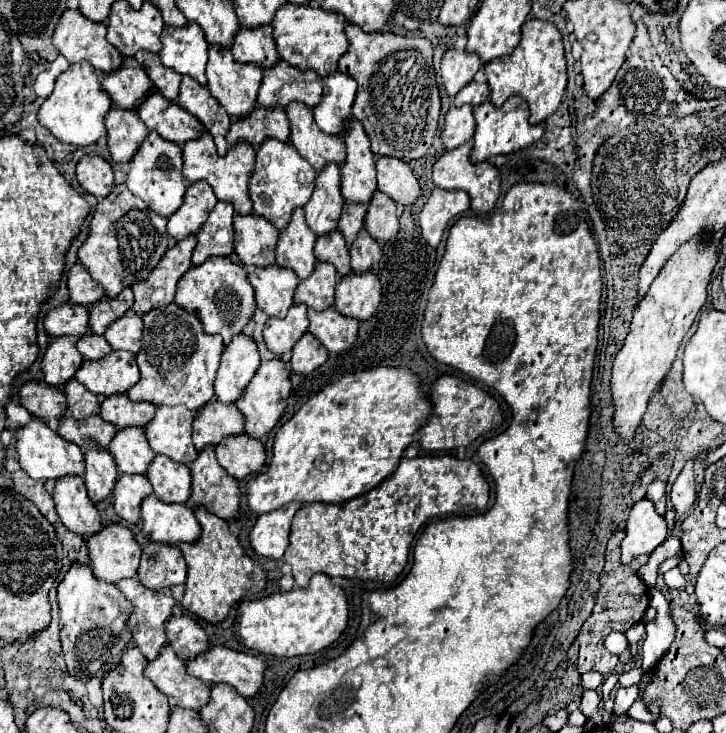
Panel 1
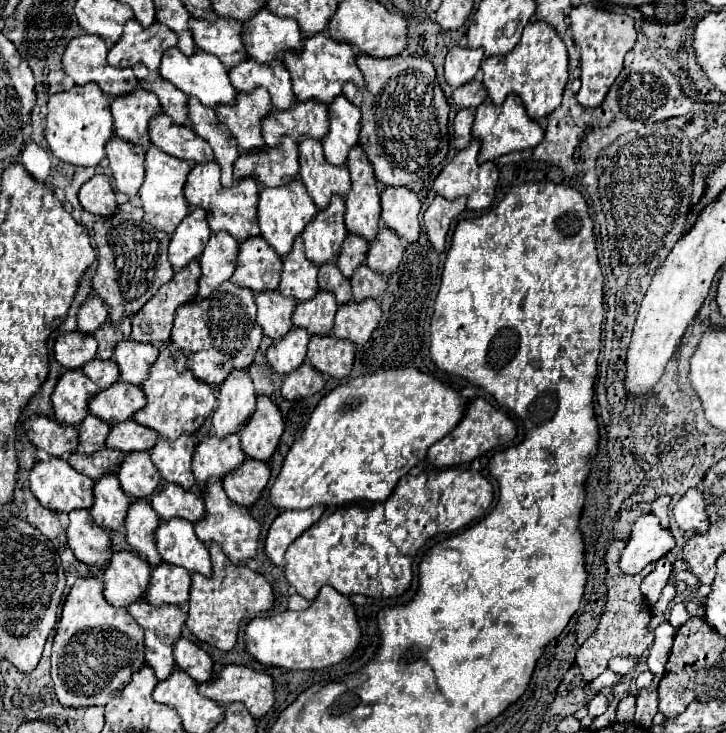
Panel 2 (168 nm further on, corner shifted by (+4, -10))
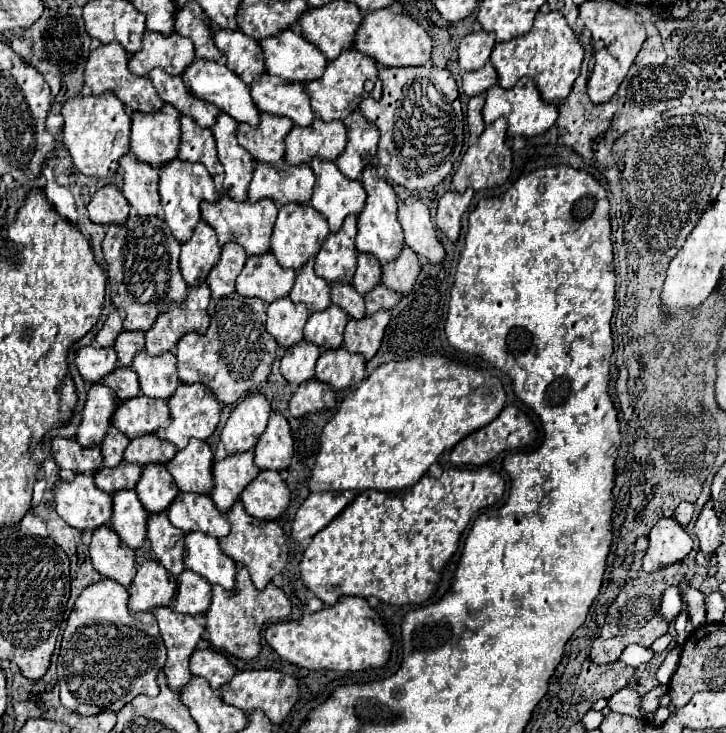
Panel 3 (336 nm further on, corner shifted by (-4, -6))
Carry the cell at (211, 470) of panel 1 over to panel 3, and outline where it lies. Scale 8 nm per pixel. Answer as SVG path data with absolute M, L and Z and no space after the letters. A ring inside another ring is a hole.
M242 500L232 504L232 510L226 514L230 522L230 534L224 538L218 538L218 544L224 554L228 554L238 564L244 564L250 572L250 578L258 590L262 590L276 574L280 574L288 560L288 544L284 538L284 530L276 520L260 520L252 518L246 510Z

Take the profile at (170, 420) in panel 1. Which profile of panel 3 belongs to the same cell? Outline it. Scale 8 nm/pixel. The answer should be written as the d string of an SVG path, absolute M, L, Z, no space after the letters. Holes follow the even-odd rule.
M192 438L186 448L178 450L172 462L168 462L168 472L172 474L176 486L182 492L210 494L212 490L212 462L214 454L204 440Z

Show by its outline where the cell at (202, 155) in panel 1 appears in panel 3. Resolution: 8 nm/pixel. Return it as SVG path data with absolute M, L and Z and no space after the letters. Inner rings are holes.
M220 188L218 200L202 202L200 210L202 210L202 218L216 230L220 244L238 242L246 250L248 256L264 254L270 250L270 234L272 234L272 226L276 222L276 214L278 214L278 206L276 206L276 202L272 202L272 198L262 198L260 202L248 202L248 200L238 202L238 200L230 198L228 192L224 192L224 188Z

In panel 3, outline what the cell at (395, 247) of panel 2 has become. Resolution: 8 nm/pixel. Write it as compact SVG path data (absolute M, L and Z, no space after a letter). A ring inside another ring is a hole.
M404 246L396 262L388 262L388 266L382 266L382 284L386 284L390 290L406 294L412 290L418 272L420 272L418 254L414 250L408 250L408 246Z

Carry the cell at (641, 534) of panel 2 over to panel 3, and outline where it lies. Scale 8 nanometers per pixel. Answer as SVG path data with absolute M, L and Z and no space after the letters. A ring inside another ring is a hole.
M660 518L650 530L648 542L648 550L642 558L642 568L646 572L680 562L692 550L690 534L674 518Z

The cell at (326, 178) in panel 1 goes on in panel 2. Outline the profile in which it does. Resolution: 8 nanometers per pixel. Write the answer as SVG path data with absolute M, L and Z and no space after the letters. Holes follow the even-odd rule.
M336 196L332 198L332 206L328 206L328 210L324 210L324 214L318 212L316 220L310 222L304 230L304 248L306 248L306 258L316 264L336 264L340 250L342 250L342 242L346 240L348 232L344 226L344 198Z

